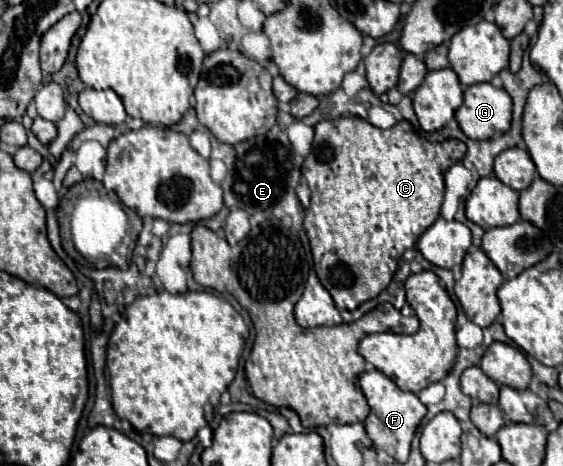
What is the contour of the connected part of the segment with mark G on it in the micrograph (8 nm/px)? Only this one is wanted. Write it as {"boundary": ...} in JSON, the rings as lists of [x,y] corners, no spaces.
{"boundary":[[[483,82],[465,88],[465,100],[455,112],[455,120],[471,140],[489,140],[511,128],[511,114],[511,96],[503,88]]]}

